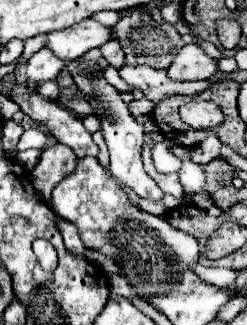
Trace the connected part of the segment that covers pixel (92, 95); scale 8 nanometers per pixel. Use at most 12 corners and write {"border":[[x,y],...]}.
{"border":[[96,50],[68,64],[100,118],[110,172],[138,196],[164,192],[142,166],[144,126],[102,72]]}

